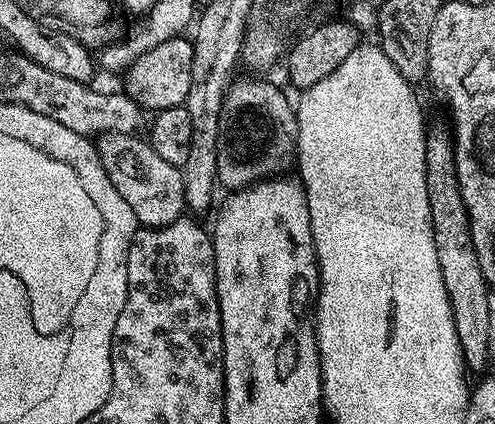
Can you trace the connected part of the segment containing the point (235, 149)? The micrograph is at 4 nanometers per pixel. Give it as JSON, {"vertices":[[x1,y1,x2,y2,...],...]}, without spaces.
{"vertices":[[244,75,244,76,248,76,248,77,242,78,241,81,240,81,240,78,233,80,232,84,229,85,227,91,224,92,224,98,222,99,222,111,220,112,220,134,218,135,218,163,216,164,216,180,217,180,217,182,219,182,219,184,221,186,223,186,223,188,225,185,225,187,226,187,225,190,228,190,228,191,235,191,238,189,243,189,249,185,256,184,257,181,263,181,265,179,271,178,273,175,279,174,281,171,284,171,284,170,279,171,279,169,286,168,287,165,290,163,293,164,293,161,294,161,294,158,296,155,296,140,298,139,298,123,296,122,296,111,295,111,293,102,291,100,288,102,287,95,284,94,283,91,280,90,279,87,276,86,274,82,272,82,272,81,260,81,260,80,264,80,264,79,257,79,255,76,252,76,252,75]]}

